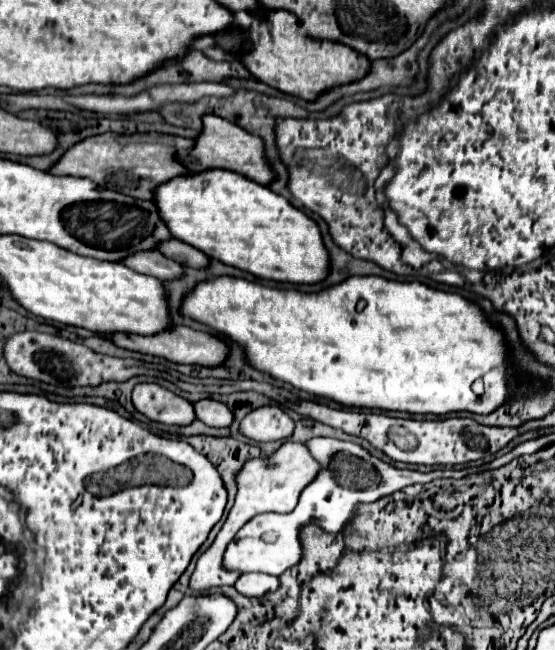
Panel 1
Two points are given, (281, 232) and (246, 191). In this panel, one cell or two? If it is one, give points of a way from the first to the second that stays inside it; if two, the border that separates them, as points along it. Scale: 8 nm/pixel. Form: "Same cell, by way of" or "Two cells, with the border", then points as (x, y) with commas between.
Same cell, by way of (277, 228), (254, 205)

